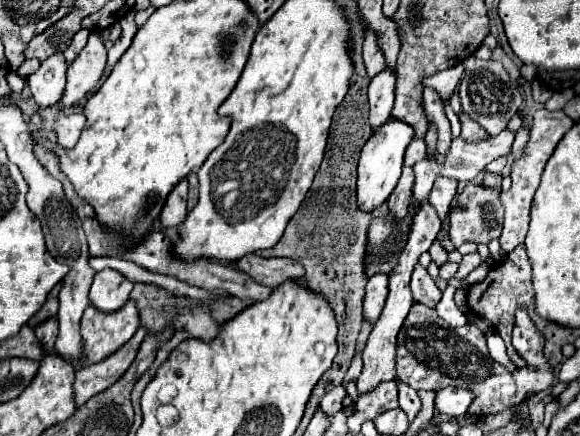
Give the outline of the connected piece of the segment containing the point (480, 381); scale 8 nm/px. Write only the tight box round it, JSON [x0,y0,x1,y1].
[397,303,555,417]

